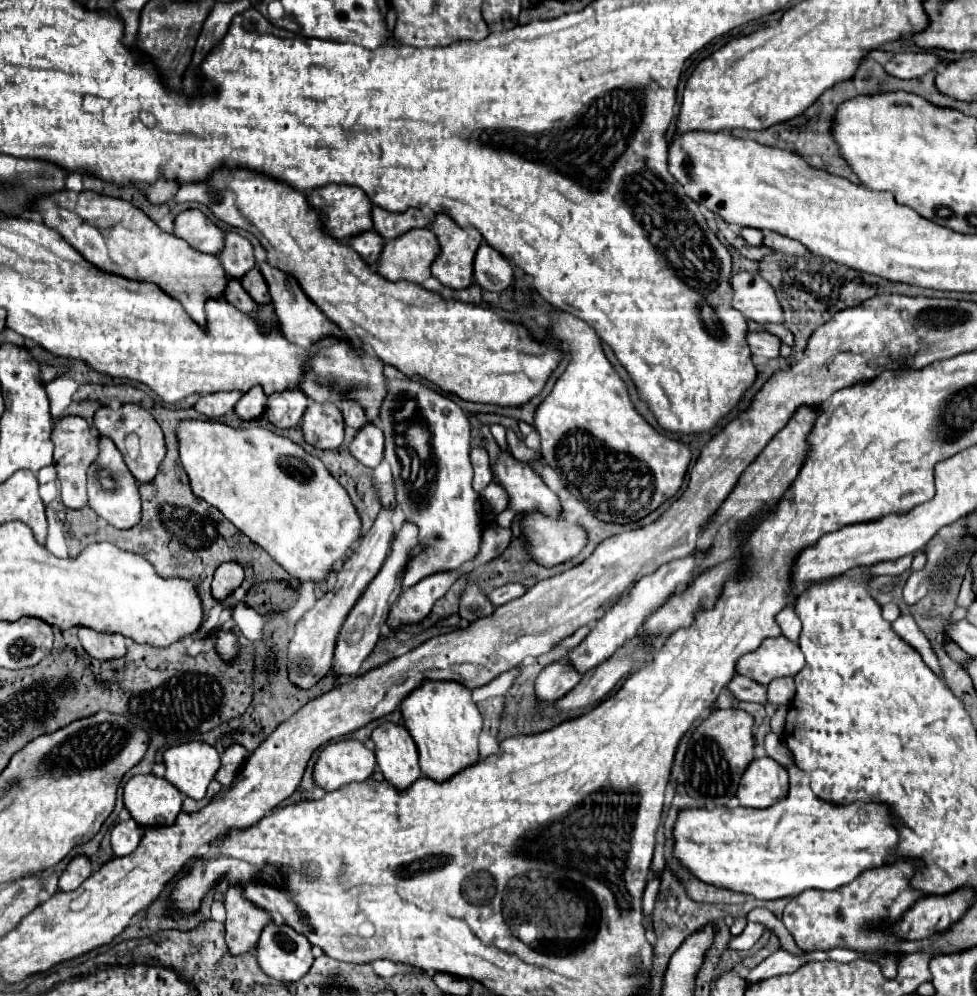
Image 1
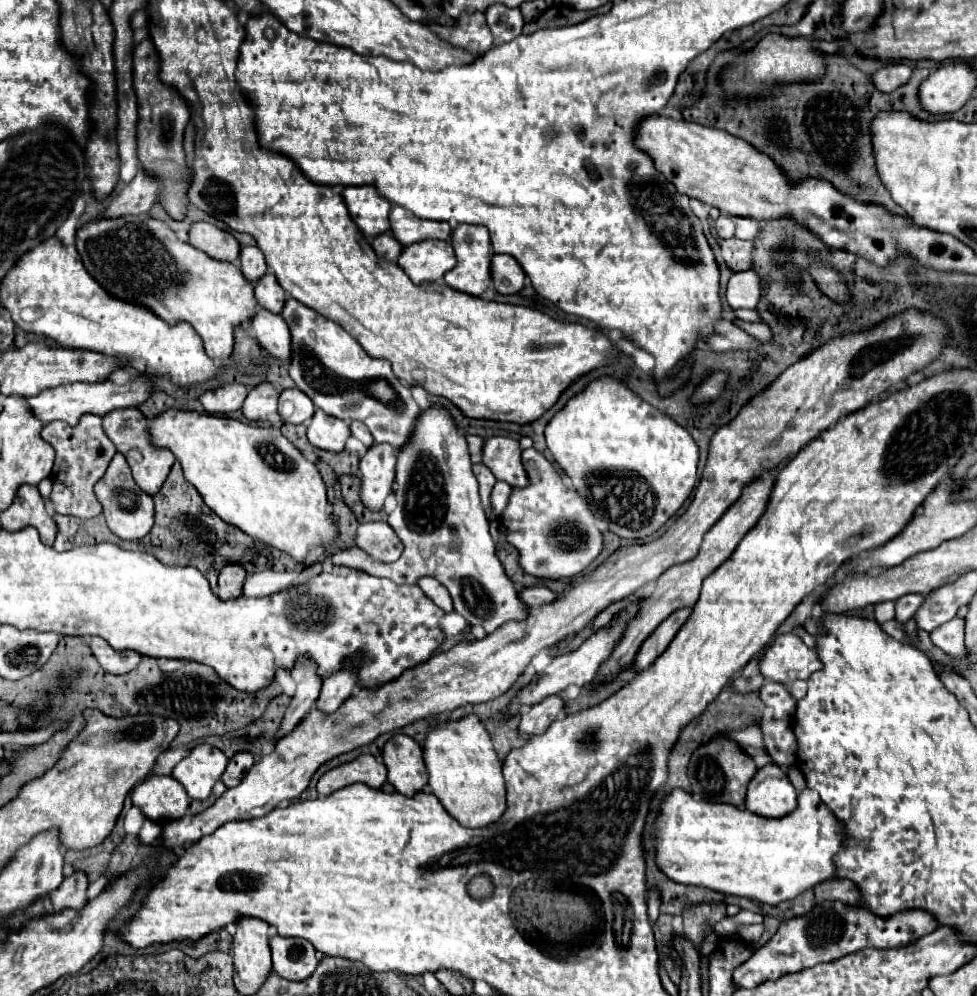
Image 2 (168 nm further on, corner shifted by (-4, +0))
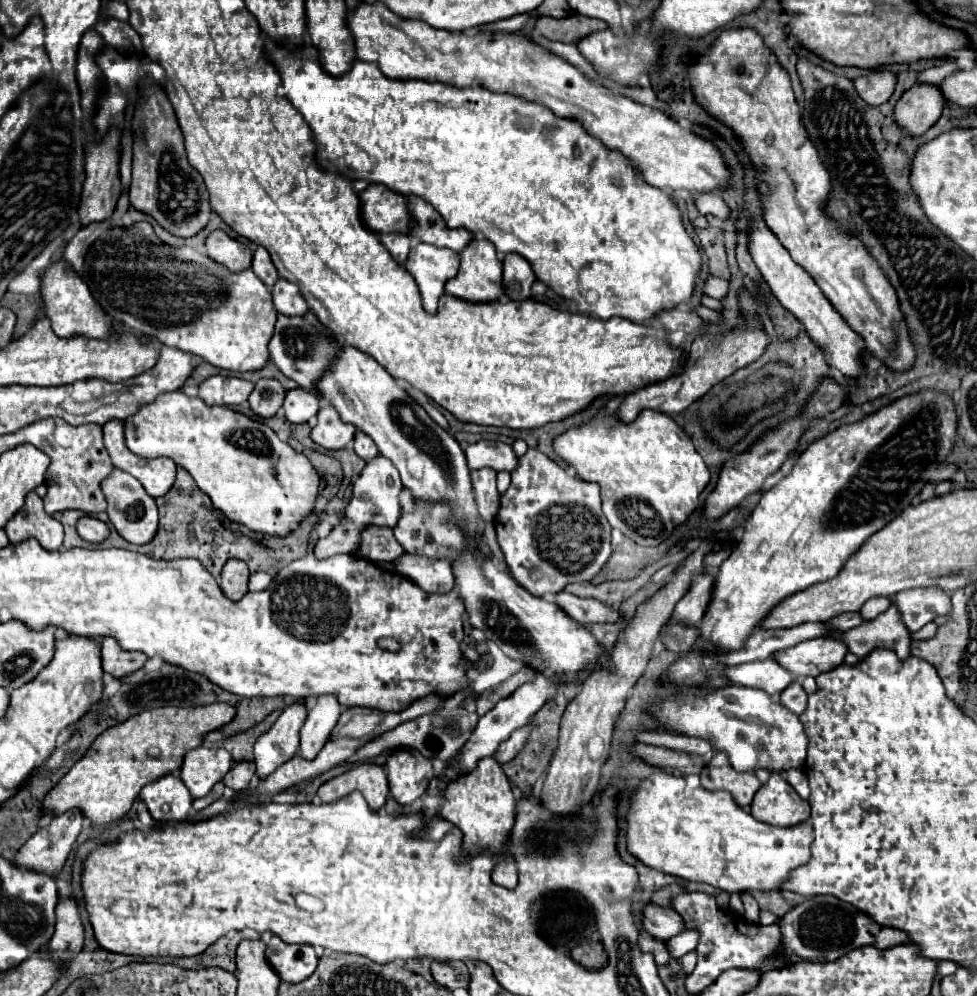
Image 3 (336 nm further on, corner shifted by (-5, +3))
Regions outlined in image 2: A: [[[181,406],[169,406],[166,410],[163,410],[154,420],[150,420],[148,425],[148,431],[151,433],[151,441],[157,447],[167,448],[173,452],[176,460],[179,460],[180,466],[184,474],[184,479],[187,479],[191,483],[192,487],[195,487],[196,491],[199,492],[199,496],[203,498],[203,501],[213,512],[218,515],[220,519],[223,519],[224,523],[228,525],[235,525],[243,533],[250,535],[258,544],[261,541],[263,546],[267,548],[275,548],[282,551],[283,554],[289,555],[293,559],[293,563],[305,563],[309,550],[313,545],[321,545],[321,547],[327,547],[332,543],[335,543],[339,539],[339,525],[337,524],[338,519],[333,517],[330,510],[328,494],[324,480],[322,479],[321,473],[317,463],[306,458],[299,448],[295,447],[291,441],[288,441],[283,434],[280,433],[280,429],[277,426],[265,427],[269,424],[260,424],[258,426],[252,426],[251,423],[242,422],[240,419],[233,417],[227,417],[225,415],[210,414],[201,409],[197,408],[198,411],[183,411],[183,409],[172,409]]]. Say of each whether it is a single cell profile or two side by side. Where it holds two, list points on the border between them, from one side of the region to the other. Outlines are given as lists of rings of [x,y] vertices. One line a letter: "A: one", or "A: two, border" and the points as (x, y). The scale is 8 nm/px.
A: one

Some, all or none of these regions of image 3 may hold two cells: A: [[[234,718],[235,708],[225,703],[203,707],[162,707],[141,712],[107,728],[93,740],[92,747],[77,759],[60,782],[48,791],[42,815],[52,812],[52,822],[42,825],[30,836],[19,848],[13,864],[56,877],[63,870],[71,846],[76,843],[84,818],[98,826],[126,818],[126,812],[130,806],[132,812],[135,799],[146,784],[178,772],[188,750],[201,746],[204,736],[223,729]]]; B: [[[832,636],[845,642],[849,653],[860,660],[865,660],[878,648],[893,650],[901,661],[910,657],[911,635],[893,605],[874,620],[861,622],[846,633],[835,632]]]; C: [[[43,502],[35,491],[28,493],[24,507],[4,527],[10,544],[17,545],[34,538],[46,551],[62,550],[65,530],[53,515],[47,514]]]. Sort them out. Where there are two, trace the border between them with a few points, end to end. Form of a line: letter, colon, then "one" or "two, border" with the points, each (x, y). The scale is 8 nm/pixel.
A: two, border (53, 816), (72, 807), (77, 807), (85, 817)
B: one
C: one

